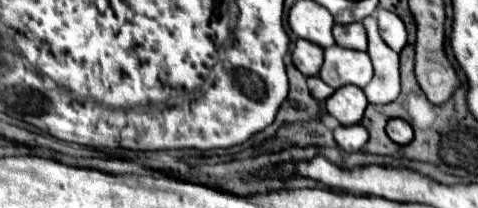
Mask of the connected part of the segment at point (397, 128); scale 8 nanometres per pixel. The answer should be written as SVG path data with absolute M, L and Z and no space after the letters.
M391 119L391 121L387 123L387 135L389 135L395 143L399 143L399 145L407 145L407 143L413 139L413 129L411 129L411 125L409 125L407 121L403 121L403 119Z

